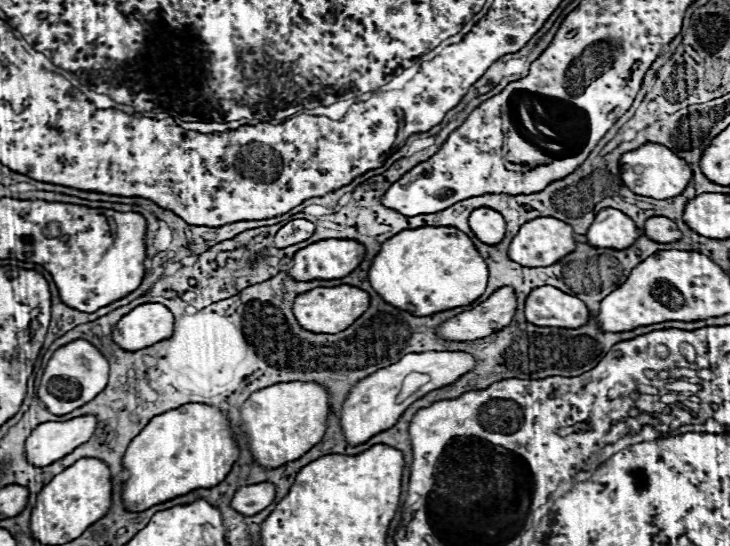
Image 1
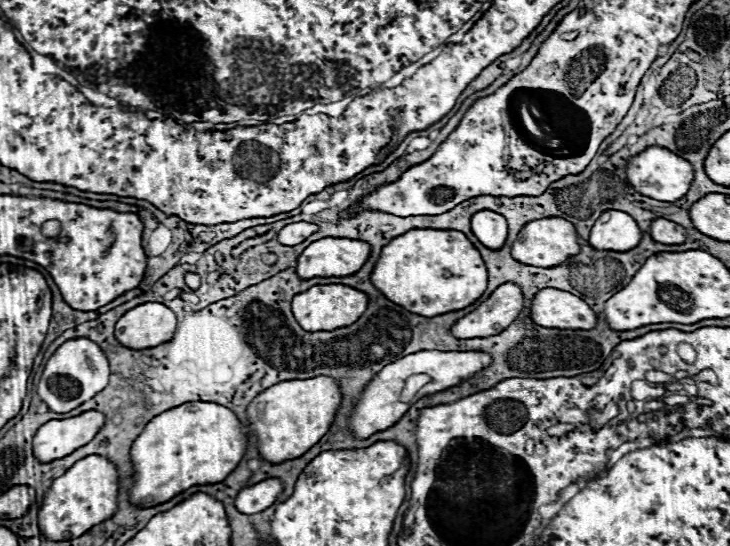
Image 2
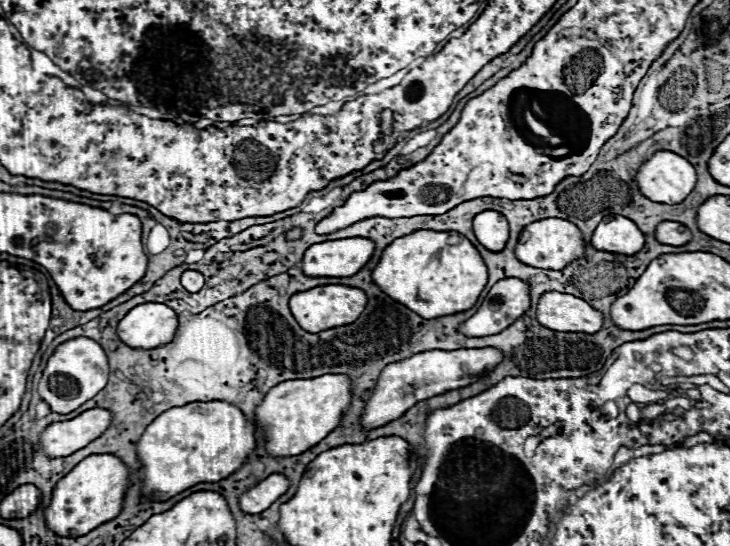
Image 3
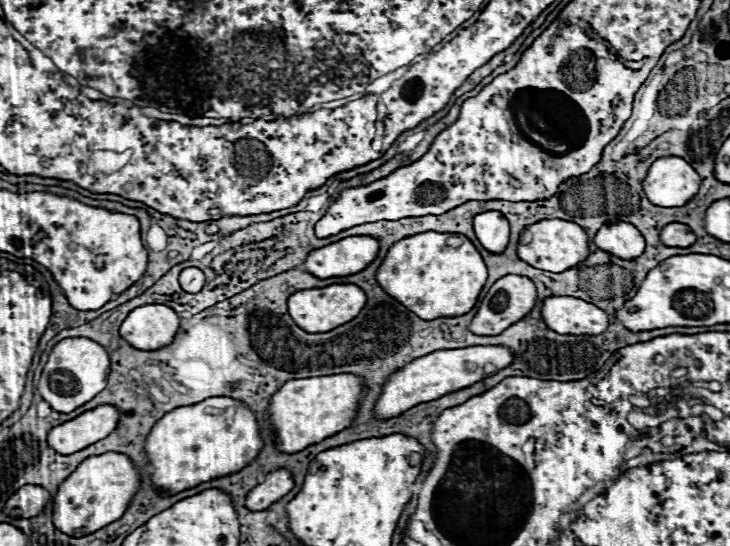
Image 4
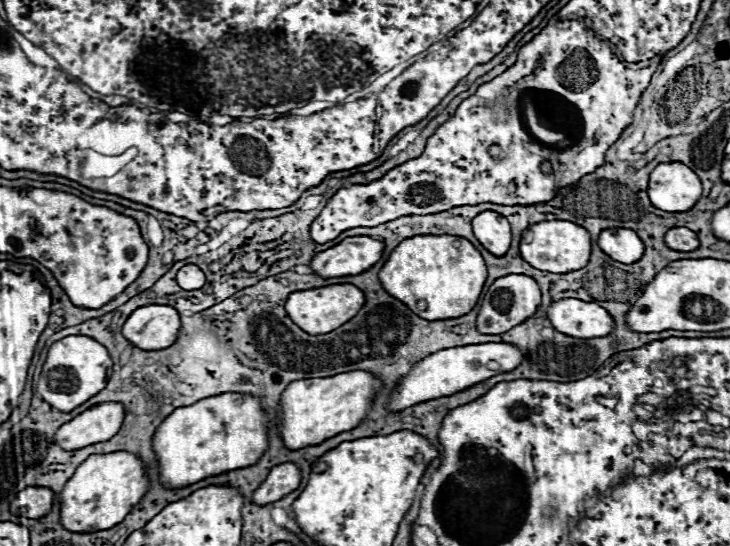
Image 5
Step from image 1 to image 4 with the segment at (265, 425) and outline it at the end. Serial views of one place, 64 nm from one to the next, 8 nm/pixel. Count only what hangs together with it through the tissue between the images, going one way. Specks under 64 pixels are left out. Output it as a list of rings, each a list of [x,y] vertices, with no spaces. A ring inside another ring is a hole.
[[[332,374],[332,376],[288,380],[272,396],[272,402],[268,408],[270,422],[274,424],[274,430],[276,430],[276,448],[286,454],[300,452],[348,428],[348,424],[352,424],[352,420],[356,418],[364,392],[366,392],[364,378],[352,376],[352,374]]]

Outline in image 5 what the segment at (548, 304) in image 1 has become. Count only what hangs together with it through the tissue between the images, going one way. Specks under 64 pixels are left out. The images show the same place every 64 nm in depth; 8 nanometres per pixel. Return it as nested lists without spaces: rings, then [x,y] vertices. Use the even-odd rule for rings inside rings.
[[[564,298],[548,308],[552,326],[572,338],[602,338],[614,330],[612,316],[596,302]]]

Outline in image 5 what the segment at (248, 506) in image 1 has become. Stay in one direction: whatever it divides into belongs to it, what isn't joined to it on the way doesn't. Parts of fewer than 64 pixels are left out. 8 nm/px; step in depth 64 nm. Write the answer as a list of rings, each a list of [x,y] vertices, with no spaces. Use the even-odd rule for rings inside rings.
[[[278,464],[276,468],[272,468],[272,472],[268,474],[268,478],[264,480],[264,484],[260,484],[260,488],[256,488],[252,502],[254,504],[270,504],[276,502],[280,498],[284,498],[286,494],[294,492],[300,486],[300,468],[296,464]]]

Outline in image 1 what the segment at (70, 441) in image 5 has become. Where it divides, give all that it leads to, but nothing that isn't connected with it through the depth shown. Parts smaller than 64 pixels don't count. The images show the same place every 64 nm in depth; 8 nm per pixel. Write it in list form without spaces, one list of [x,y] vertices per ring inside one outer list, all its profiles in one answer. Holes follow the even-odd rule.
[[[78,416],[64,422],[44,422],[26,440],[26,458],[34,466],[48,466],[86,444],[94,434],[96,424],[96,416]]]

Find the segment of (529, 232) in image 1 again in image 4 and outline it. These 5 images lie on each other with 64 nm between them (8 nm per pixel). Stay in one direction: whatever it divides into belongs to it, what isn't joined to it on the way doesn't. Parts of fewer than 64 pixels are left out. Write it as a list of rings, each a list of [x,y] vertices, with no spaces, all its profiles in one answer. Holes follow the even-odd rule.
[[[540,220],[536,224],[530,224],[526,230],[532,232],[532,240],[528,244],[518,246],[518,256],[540,270],[548,272],[566,272],[568,268],[574,268],[576,264],[584,262],[588,258],[588,234],[582,226],[568,222],[568,220]]]

